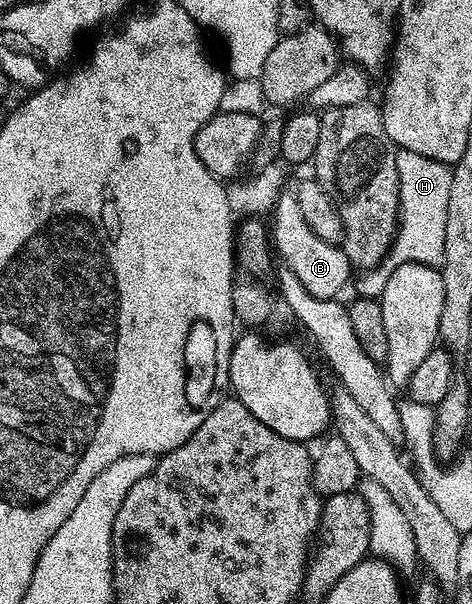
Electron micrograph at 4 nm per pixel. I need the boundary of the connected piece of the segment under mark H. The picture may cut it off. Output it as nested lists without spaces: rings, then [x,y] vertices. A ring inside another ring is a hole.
[[[399,149],[395,163],[399,178],[400,226],[384,261],[370,271],[361,271],[353,281],[352,286],[355,286],[355,293],[359,297],[378,298],[385,290],[386,280],[392,275],[393,269],[404,263],[416,262],[438,266],[444,260],[451,167],[447,163],[430,160],[429,157],[418,156],[409,149]]]

